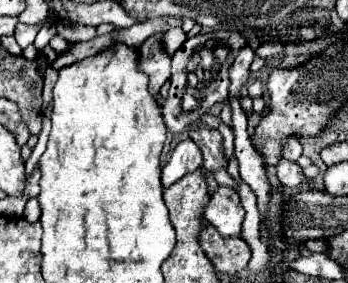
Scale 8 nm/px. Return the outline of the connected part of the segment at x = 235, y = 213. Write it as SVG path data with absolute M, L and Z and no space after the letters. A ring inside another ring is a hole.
M220 186L208 206L206 206L206 220L222 234L222 236L242 236L242 222L246 210L240 204L240 196L232 188Z

